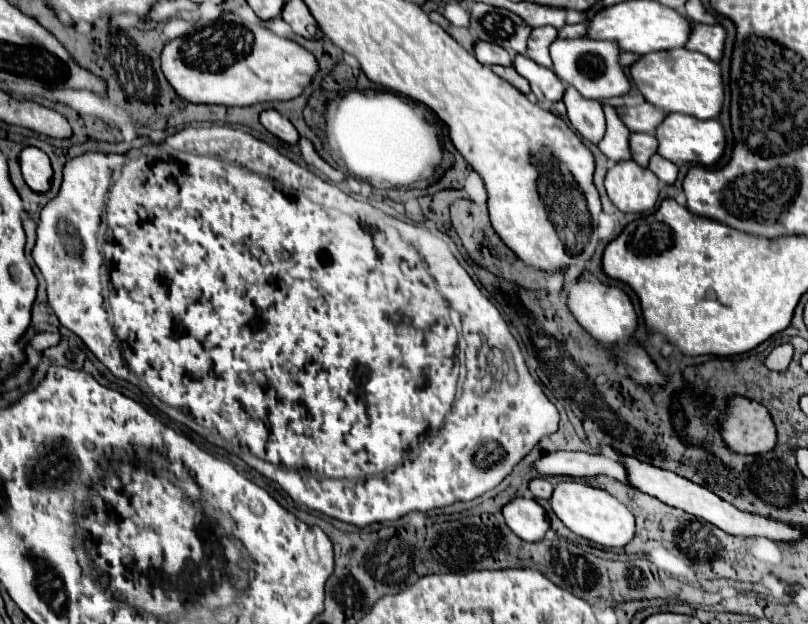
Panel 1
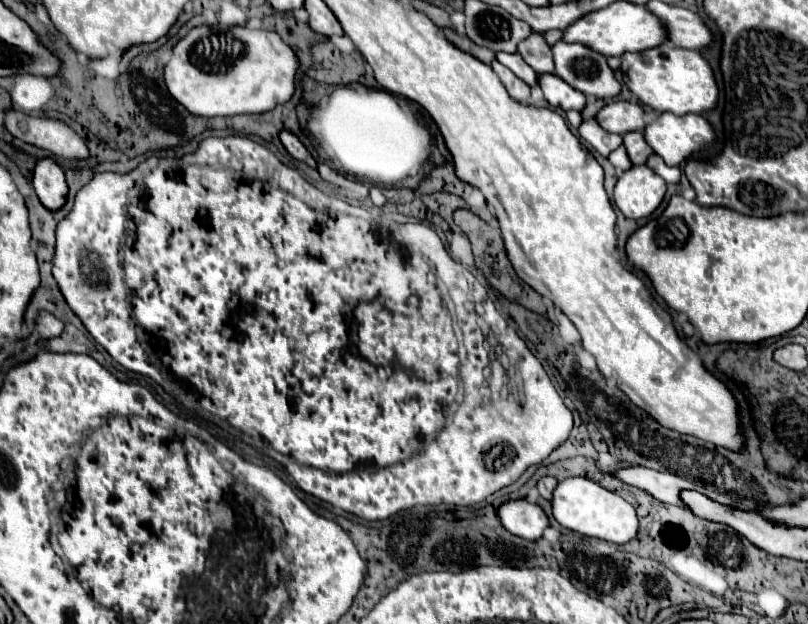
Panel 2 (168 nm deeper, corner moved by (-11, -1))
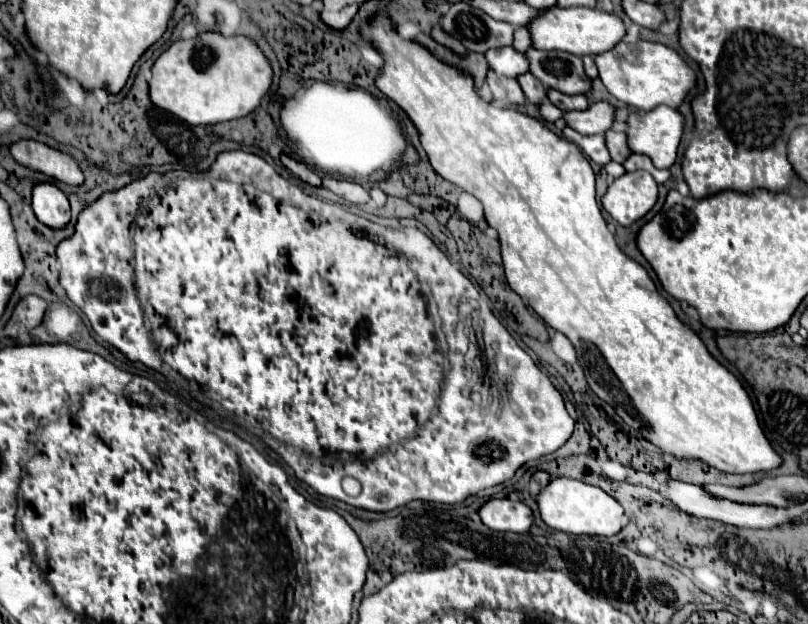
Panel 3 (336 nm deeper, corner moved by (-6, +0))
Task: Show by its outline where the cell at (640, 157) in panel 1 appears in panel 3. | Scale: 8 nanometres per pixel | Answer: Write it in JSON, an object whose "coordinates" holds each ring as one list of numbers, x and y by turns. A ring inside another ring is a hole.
{"coordinates":[[612,129,610,131,606,131,606,147,608,147,608,151,610,151,610,157,612,157,612,161,618,161,618,163,622,163,632,151,628,149,628,145,626,145,626,133,614,133]]}

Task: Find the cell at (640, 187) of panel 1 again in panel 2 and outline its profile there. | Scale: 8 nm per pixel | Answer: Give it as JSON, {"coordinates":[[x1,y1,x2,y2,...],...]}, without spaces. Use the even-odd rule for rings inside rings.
{"coordinates":[[633,166,615,184,613,200,625,218,647,218,665,196,667,184,649,166]]}

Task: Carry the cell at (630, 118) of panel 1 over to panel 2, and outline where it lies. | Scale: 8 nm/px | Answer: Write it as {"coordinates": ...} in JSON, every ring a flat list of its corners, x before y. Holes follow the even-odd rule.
{"coordinates":[[615,100,607,106,603,106,597,112,597,122,607,130,615,134,627,134,627,132,643,132,645,130,645,110,639,102,625,102]]}

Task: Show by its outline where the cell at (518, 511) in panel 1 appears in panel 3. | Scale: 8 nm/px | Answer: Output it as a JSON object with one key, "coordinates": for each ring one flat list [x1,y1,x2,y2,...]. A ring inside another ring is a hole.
{"coordinates":[[490,499,478,511,482,523,494,531,526,533,532,525,532,511,510,499]]}

